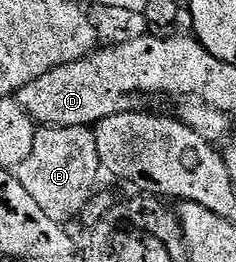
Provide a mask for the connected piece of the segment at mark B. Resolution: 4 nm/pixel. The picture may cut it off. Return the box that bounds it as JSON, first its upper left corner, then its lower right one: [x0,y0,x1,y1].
[16,125,100,224]

